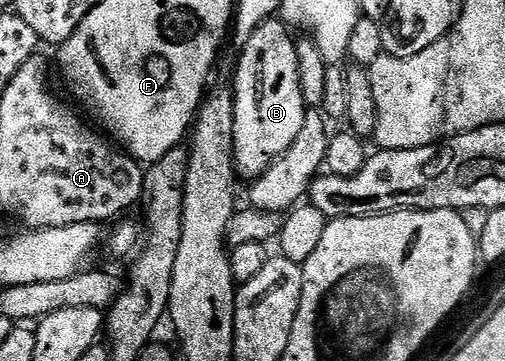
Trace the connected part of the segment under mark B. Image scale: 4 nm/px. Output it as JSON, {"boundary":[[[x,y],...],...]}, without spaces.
{"boundary":[[[283,19],[267,20],[254,38],[246,42],[239,53],[240,65],[236,68],[234,83],[234,134],[232,135],[232,159],[236,161],[237,177],[251,182],[262,175],[286,150],[290,142],[298,138],[306,105],[302,98],[302,86],[298,74],[297,41]]]}

